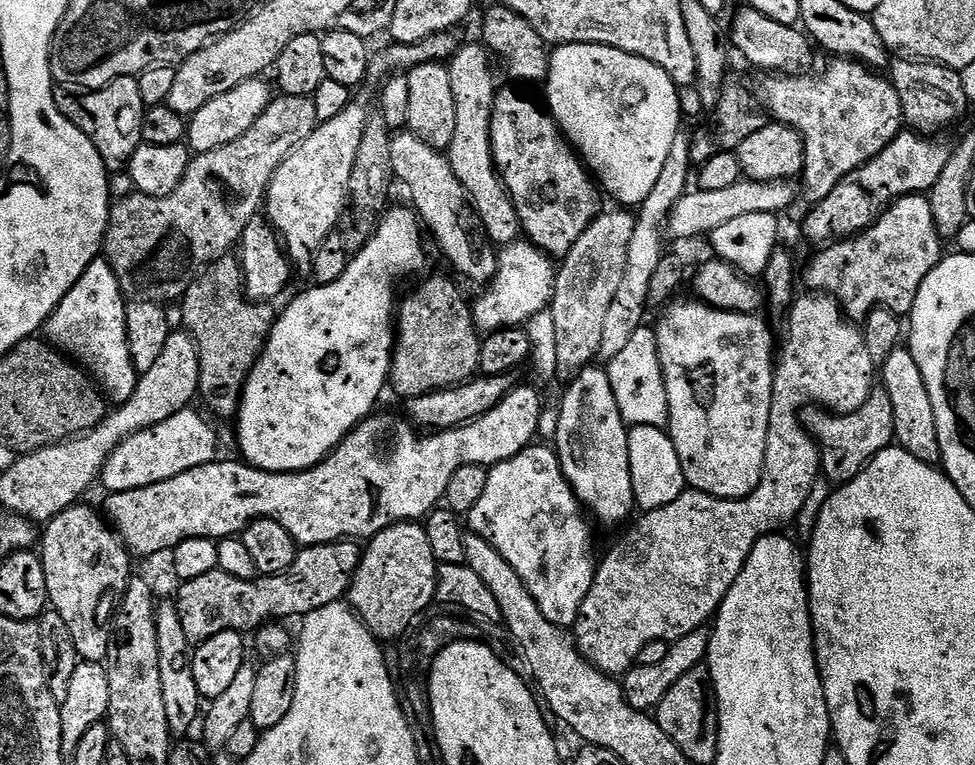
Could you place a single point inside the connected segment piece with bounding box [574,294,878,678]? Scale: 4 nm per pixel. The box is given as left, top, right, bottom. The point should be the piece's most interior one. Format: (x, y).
(668, 575)

